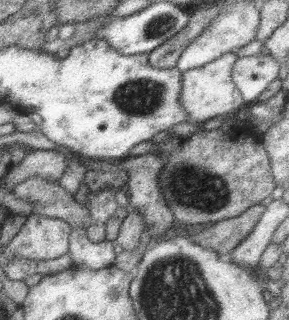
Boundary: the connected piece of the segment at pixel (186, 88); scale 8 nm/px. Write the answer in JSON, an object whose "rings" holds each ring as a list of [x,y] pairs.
{"rings":[[[227,52],[205,66],[191,68],[181,74],[179,102],[187,112],[187,122],[205,122],[209,118],[233,118],[245,110],[247,104],[243,102],[243,96],[231,78],[231,68],[235,60],[237,60],[237,54]]]}

